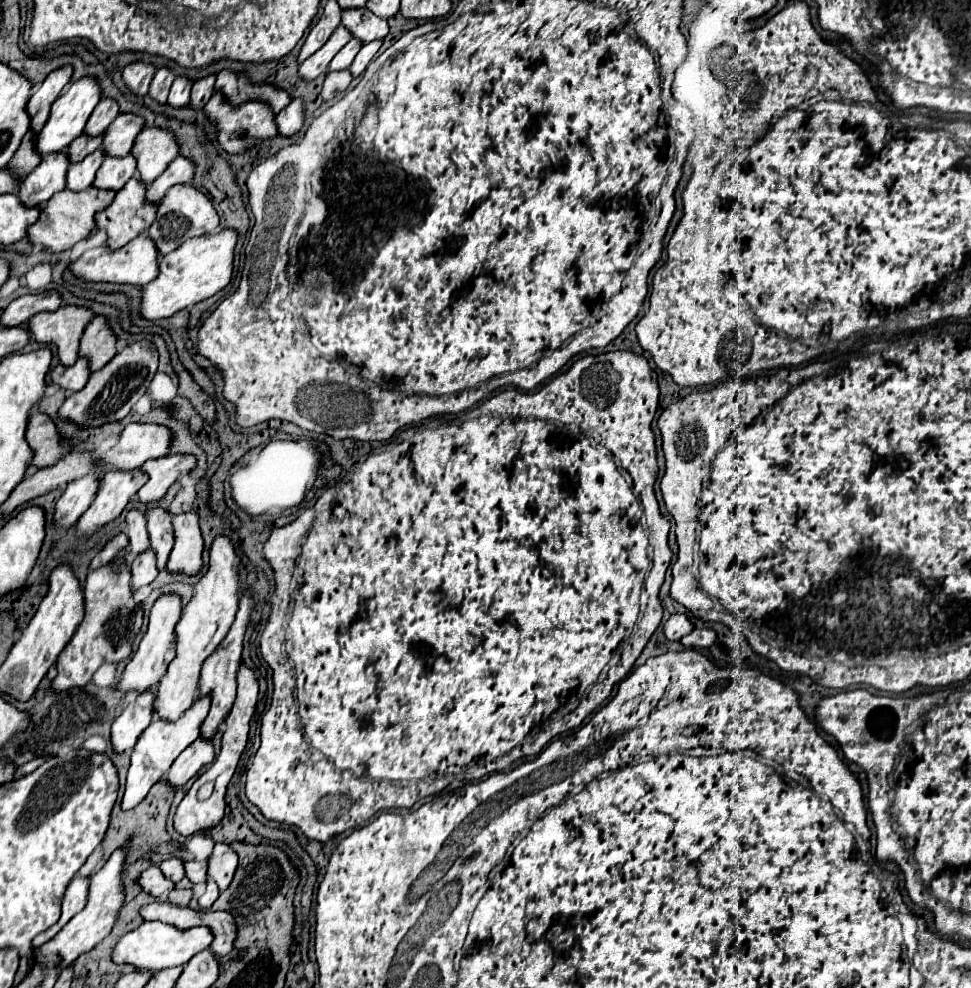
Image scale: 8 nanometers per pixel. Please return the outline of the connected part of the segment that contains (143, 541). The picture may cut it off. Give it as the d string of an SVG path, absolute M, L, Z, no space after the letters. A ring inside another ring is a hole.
M130 510L126 516L126 534L130 538L130 556L138 556L140 552L144 552L146 548L150 548L148 544L148 532L146 532L146 516L140 510Z

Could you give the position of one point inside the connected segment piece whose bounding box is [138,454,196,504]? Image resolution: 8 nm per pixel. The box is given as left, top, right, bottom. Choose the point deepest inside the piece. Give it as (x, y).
(162, 472)

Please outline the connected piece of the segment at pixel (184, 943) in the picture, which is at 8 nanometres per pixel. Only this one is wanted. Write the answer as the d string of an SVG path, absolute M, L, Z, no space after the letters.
M144 922L136 930L120 936L120 940L114 944L110 958L114 964L130 964L142 972L146 972L146 970L156 972L162 968L186 964L192 958L192 954L206 950L210 946L210 942L212 942L212 934L204 926L192 928L188 932L180 932L178 928L166 926L160 922Z

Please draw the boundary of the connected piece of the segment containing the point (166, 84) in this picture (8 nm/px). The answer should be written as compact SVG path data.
M160 68L150 84L150 92L148 96L152 100L156 100L158 104L166 104L166 98L168 98L168 92L170 92L170 86L174 82L174 74L168 70L168 68Z

